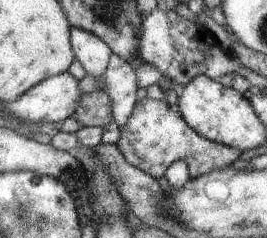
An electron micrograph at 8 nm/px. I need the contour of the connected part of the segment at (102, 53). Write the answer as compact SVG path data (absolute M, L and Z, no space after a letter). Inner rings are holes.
M77 27L70 28L70 43L75 55L87 74L102 76L113 51L96 34Z

